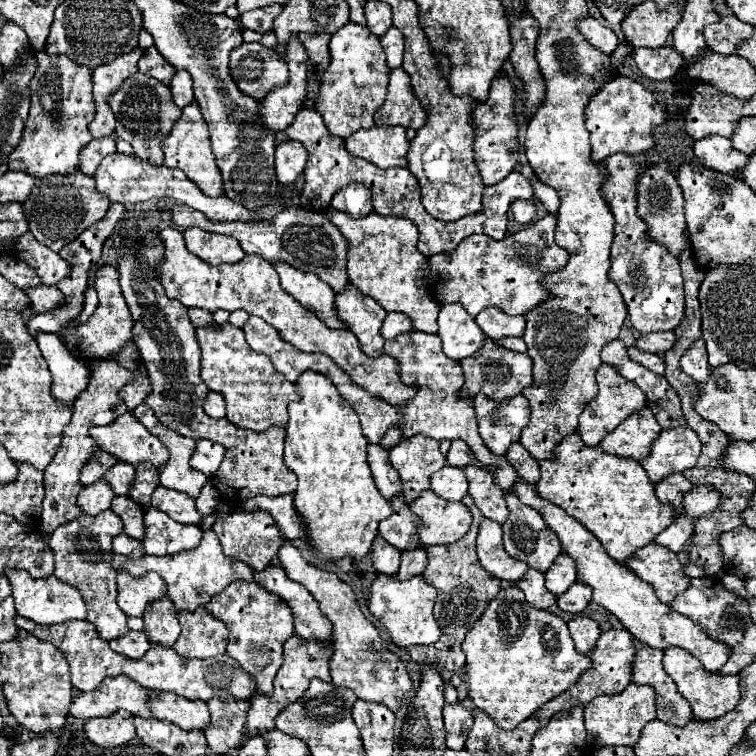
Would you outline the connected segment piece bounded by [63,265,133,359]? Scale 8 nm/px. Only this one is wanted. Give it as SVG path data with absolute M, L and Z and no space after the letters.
M103 265L95 271L95 289L99 295L99 307L91 315L91 319L79 327L63 327L63 333L67 337L67 349L79 357L79 359L89 359L89 357L109 357L111 353L117 353L127 341L131 341L131 327L133 319L129 313L129 307L121 295L119 287L119 273L111 265Z

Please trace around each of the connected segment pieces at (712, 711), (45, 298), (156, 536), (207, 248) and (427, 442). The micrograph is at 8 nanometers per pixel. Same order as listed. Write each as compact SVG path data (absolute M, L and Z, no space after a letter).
M667 647L663 651L663 669L675 681L677 691L689 701L689 705L693 709L693 715L697 719L701 719L701 721L723 717L725 713L733 711L737 707L739 699L741 699L739 677L737 675L715 675L715 673L707 673L703 669L703 665L699 665L699 659L691 657L691 653L687 653L685 649Z
M39 285L33 289L25 289L25 295L31 301L31 309L35 313L47 313L59 305L63 305L65 297L57 287L47 287L47 285Z
M149 507L143 515L145 537L143 549L147 555L173 555L185 549L195 549L203 537L203 531L197 525L183 525L167 517L165 513Z
M191 227L183 231L183 239L187 249L209 265L237 263L239 259L245 257L239 241L235 241L235 237L229 237L229 235L209 233L209 231Z
M413 435L389 451L391 465L401 477L401 489L407 503L413 503L421 491L429 489L429 479L445 465L439 443L425 435Z

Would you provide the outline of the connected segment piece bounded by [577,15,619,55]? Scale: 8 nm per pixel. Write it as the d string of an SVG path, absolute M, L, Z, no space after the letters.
M587 15L587 17L581 17L579 21L577 21L577 25L579 25L579 33L595 47L595 49L599 49L601 53L613 53L613 49L617 47L617 43L619 43L619 39L613 39L613 31L609 29L609 27L603 27L597 19L593 19L591 15Z

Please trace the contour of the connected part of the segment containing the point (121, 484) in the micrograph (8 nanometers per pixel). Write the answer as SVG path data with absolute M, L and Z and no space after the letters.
M117 461L117 465L111 467L107 471L107 477L103 477L103 479L107 481L107 485L111 485L115 495L127 495L131 489L133 477L135 477L135 467L127 465L123 461Z

